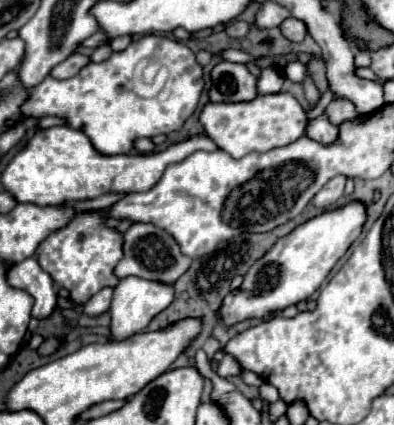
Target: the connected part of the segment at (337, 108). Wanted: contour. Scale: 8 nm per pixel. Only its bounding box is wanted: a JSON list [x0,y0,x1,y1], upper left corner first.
[326,100,358,126]

